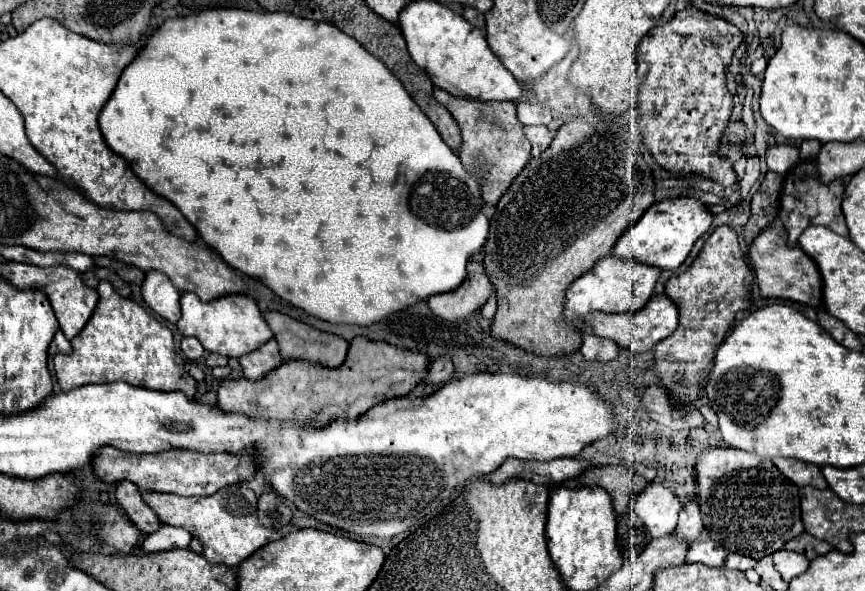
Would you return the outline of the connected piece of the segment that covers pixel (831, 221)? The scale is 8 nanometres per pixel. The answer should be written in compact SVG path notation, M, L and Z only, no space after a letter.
M802 159L792 169L786 171L778 217L782 219L782 223L788 231L788 245L798 245L798 237L810 225L824 225L824 227L836 231L838 235L848 237L848 229L846 229L844 215L840 209L840 201L844 195L844 181L836 179L830 183L822 183L820 173L816 173L816 171L818 169L816 169L814 159Z

